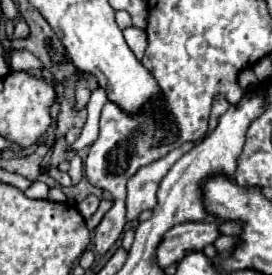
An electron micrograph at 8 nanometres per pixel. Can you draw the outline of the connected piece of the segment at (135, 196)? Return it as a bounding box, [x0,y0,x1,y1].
[126,142,198,220]

